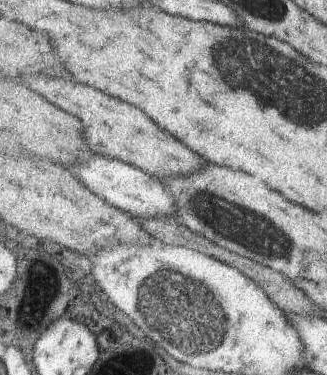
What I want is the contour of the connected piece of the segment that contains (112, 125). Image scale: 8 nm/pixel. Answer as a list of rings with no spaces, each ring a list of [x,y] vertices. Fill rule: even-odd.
[[[33,76],[29,86],[43,94],[47,100],[57,104],[63,110],[69,110],[69,114],[81,118],[85,126],[85,136],[89,140],[89,148],[93,152],[99,152],[103,156],[109,156],[130,165],[142,169],[149,177],[161,180],[167,178],[181,178],[191,176],[207,168],[205,160],[183,146],[177,138],[173,138],[169,132],[161,130],[143,110],[137,106],[131,106],[129,102],[123,102],[119,98],[113,98],[97,88],[67,82],[63,78],[43,78]]]

